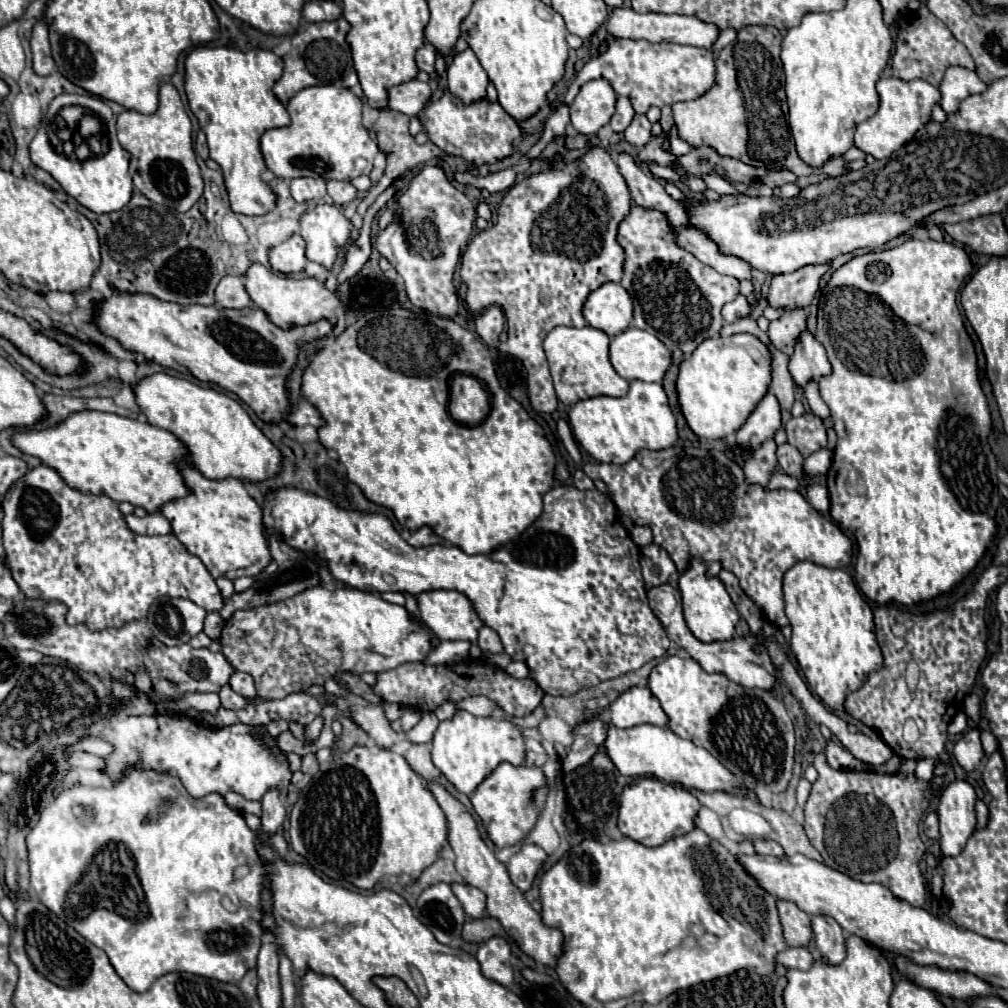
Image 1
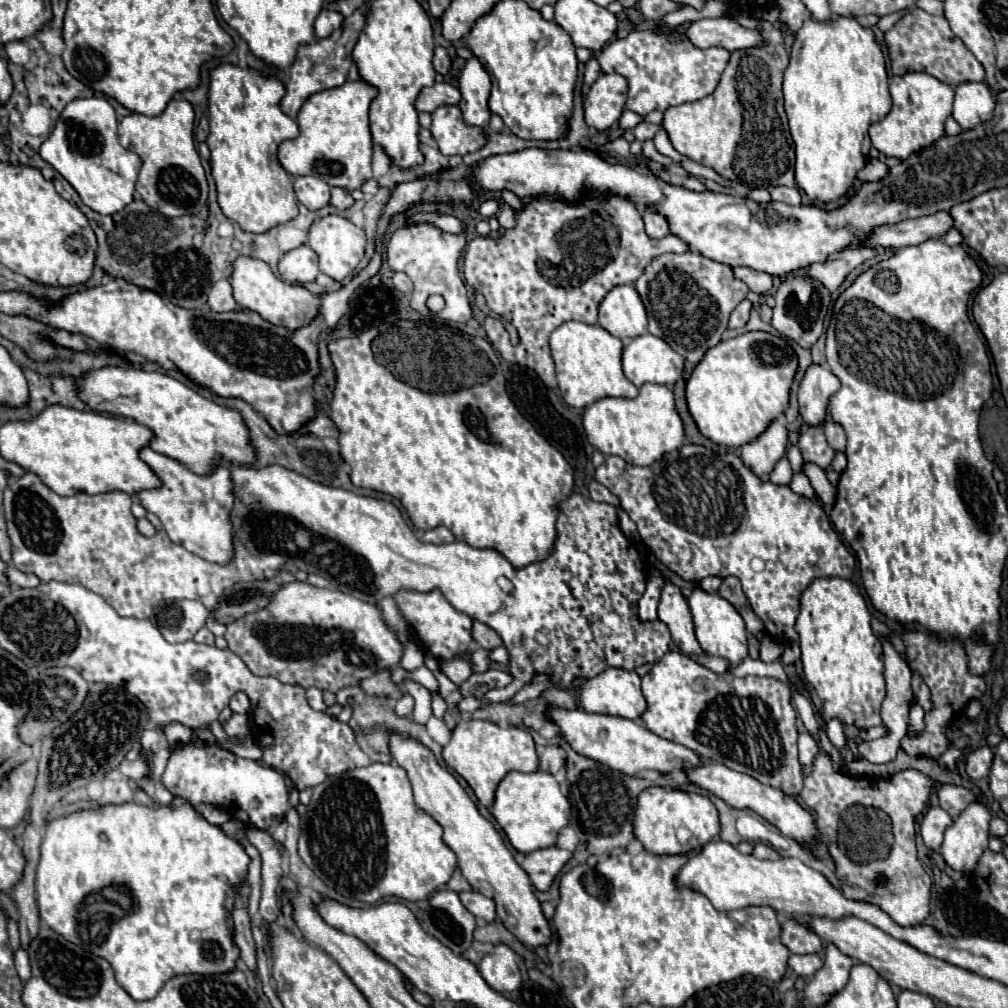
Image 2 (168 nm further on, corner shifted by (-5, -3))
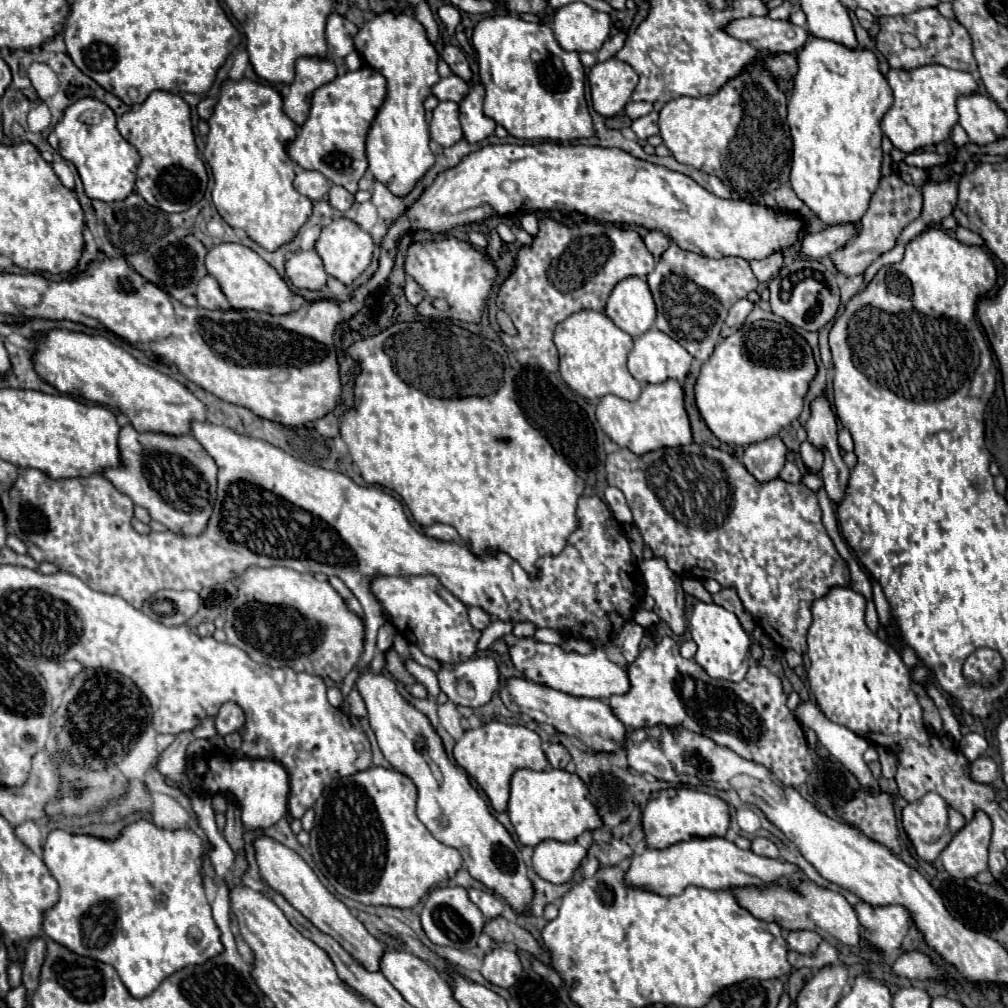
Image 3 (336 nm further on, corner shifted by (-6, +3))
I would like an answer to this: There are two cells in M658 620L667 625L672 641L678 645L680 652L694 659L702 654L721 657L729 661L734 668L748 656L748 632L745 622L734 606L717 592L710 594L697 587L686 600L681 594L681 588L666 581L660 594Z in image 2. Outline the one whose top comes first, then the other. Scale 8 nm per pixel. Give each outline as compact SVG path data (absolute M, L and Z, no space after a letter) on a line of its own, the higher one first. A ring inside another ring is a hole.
M666 581L662 587L658 620L667 625L672 641L678 645L684 655L696 659L698 655L704 654L696 640L688 600L681 594L681 588L670 581Z
M695 588L688 598L690 614L694 624L694 633L704 654L721 657L729 661L732 668L738 667L748 656L748 632L745 622L729 601L719 596L719 593L706 593L701 588Z

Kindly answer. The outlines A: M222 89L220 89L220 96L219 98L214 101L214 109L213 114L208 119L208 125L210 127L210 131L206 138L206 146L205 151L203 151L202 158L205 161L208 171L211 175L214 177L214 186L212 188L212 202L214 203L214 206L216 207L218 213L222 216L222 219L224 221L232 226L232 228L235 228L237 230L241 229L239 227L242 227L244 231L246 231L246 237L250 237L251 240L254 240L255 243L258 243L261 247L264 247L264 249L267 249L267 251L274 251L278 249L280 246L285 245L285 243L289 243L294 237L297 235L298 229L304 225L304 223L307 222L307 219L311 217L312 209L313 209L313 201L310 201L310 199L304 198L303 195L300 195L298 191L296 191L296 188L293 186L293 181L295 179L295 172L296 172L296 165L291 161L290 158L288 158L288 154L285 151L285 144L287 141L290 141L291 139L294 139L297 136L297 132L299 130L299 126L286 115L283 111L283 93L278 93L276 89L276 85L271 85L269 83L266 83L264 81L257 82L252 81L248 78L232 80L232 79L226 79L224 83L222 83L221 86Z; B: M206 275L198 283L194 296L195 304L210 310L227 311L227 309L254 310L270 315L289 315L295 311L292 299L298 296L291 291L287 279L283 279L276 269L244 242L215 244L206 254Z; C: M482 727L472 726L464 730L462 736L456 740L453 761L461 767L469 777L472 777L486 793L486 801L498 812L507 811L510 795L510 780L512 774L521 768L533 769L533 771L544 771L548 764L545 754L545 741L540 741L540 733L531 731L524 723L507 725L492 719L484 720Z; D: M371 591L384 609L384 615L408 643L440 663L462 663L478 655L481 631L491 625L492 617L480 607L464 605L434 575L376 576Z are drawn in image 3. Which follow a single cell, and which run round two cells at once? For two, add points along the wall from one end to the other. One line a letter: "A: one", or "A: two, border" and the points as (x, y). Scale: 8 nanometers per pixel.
A: one
B: two, border (209, 275), (217, 281), (231, 307)
C: one
D: two, border (468, 608), (469, 622), (480, 632)

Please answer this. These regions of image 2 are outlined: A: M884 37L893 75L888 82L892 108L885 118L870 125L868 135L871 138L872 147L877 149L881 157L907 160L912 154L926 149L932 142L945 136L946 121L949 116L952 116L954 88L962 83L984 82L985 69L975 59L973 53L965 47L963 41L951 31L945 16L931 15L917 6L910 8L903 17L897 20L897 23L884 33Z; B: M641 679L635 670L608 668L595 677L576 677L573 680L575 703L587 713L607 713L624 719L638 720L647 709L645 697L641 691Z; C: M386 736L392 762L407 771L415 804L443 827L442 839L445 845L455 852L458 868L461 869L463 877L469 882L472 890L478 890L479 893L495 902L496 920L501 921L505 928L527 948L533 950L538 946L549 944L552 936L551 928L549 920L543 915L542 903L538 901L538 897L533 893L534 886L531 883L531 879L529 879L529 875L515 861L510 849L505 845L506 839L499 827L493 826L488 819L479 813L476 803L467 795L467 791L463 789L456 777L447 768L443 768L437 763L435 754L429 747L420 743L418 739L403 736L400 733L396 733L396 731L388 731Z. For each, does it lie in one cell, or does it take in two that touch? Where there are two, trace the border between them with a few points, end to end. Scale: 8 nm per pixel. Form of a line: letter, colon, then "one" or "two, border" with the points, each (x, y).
A: two, border (893, 76), (910, 71), (928, 72), (953, 88)
B: one
C: one

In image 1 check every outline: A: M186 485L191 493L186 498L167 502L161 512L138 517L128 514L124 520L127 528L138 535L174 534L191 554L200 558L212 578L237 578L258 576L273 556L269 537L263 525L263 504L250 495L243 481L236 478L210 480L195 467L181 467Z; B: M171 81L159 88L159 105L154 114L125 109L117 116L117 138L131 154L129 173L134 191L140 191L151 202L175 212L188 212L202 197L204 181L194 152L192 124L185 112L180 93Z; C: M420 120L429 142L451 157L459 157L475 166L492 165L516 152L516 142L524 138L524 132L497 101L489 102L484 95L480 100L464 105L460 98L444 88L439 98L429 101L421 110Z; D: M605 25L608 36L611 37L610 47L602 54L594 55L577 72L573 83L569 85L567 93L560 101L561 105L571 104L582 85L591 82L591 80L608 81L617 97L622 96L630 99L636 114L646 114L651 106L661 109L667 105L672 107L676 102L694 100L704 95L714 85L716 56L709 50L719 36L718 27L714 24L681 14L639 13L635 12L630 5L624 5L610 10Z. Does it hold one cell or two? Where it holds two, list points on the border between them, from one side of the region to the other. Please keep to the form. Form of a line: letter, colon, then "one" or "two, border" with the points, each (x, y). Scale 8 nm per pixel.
A: two, border (161, 511), (162, 515), (169, 522), (172, 533)
B: one
C: one
D: two, border (610, 40), (613, 38), (647, 39), (652, 42), (687, 44), (708, 49)

